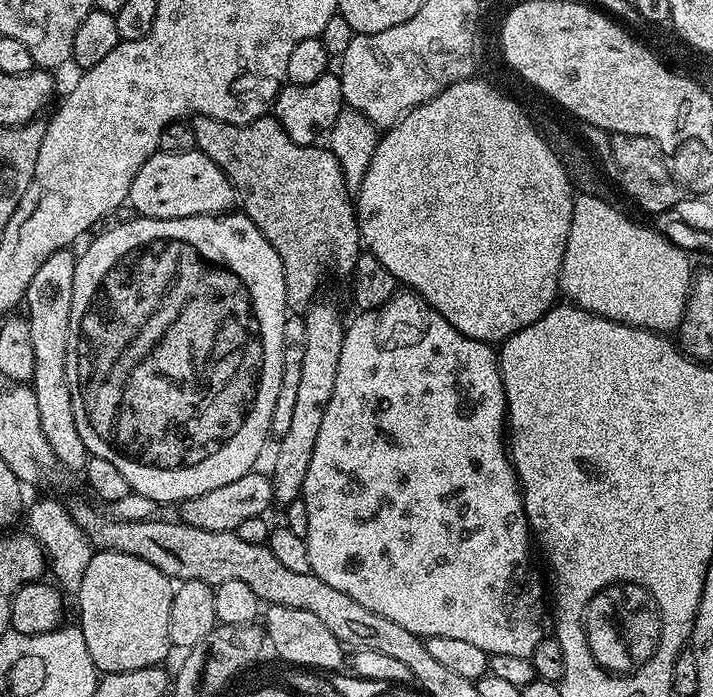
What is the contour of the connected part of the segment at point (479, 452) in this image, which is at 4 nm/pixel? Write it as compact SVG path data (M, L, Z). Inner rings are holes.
M411 290L397 291L396 295L391 300L387 300L381 308L356 314L352 324L350 320L350 323L345 327L342 354L338 357L338 375L336 375L334 381L334 395L330 397L330 406L326 406L326 415L322 418L321 428L318 429L318 442L314 442L314 454L310 458L310 470L306 470L302 499L306 506L306 518L308 519L306 539L310 550L311 572L318 578L322 578L322 582L334 586L334 590L342 590L342 594L350 594L350 598L354 598L354 602L366 606L366 610L374 610L378 614L382 614L382 618L390 618L390 622L403 626L406 630L410 630L410 634L421 638L441 636L442 638L459 638L461 642L470 642L473 646L478 646L478 650L487 652L489 657L498 654L518 654L530 658L534 654L534 646L538 646L538 642L544 640L546 635L546 629L544 629L546 588L540 585L540 576L536 573L535 566L532 565L534 544L530 539L530 529L524 509L524 494L520 491L520 481L516 479L516 472L512 469L512 457L508 455L506 447L506 405L504 402L504 387L500 377L500 361L493 345L484 344L481 340L474 338L466 338L458 330L454 330L454 326L450 326L450 322L446 322L446 318L442 318L442 314L438 314L438 310L431 308L415 292Z

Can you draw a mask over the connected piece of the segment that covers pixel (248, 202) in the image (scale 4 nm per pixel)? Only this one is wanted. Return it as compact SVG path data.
M197 114L191 117L190 123L194 130L196 148L206 154L206 158L213 160L230 178L232 187L242 197L242 204L244 200L243 215L250 217L266 242L274 246L278 258L282 258L286 298L293 313L303 313L317 299L320 279L327 272L337 272L344 278L351 277L362 251L356 205L342 178L342 166L338 166L338 158L334 158L327 146L294 142L272 114L261 116L249 124L231 124Z

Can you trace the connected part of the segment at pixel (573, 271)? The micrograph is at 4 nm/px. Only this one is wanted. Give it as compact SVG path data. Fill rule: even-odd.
M580 194L572 202L570 234L566 238L566 254L562 258L560 290L565 301L614 322L645 328L651 332L672 334L677 331L688 305L688 295L694 275L689 253L661 236L655 227L643 228L627 220L600 194Z

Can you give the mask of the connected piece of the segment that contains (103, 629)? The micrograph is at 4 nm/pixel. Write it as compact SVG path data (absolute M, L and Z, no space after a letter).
M93 551L90 566L85 570L74 600L80 607L78 626L82 630L82 638L86 638L86 650L90 650L90 658L94 658L97 673L142 670L165 663L163 660L170 653L170 602L173 591L174 581L162 574L158 566L150 566L150 562L144 562L134 554Z

